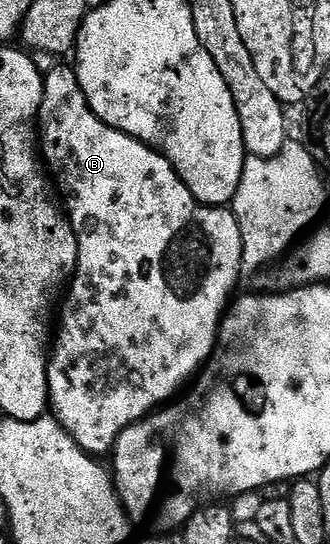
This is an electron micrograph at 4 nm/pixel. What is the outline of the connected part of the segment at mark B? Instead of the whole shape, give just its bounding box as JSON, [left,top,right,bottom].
[38,66,242,456]

